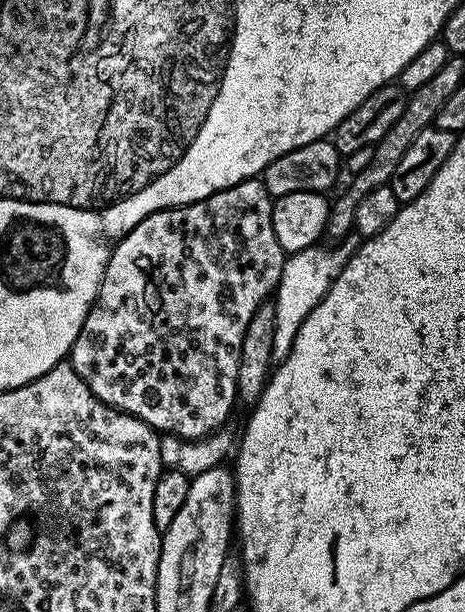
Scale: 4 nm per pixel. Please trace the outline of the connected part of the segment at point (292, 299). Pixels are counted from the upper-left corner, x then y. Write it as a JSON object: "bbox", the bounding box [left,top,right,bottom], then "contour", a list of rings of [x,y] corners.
{"bbox":[273,232,362,363],"contour":[[[356,232],[340,238],[338,249],[332,249],[326,243],[318,243],[298,253],[286,256],[281,278],[275,290],[275,343],[273,344],[273,360],[280,363],[287,359],[291,347],[295,343],[295,335],[299,327],[303,327],[303,319],[311,315],[311,311],[325,298],[331,283],[343,271],[345,264],[353,258],[353,253],[361,245],[362,238]]]}

